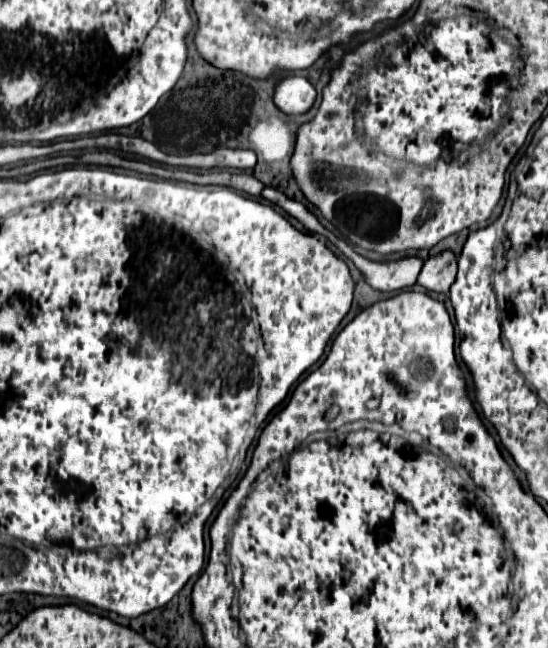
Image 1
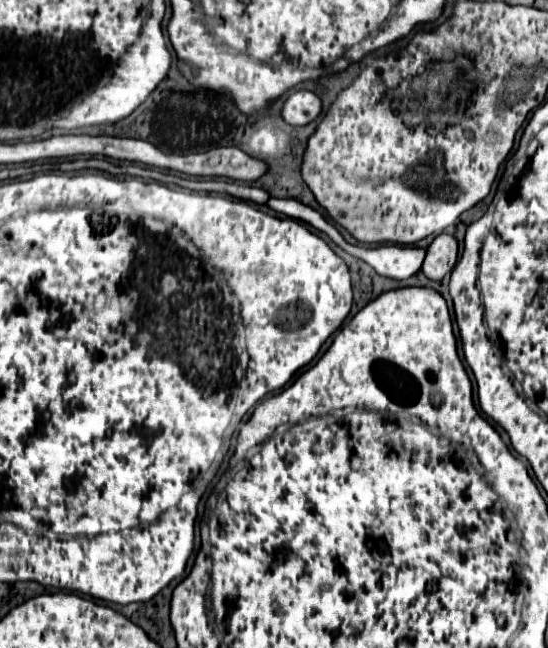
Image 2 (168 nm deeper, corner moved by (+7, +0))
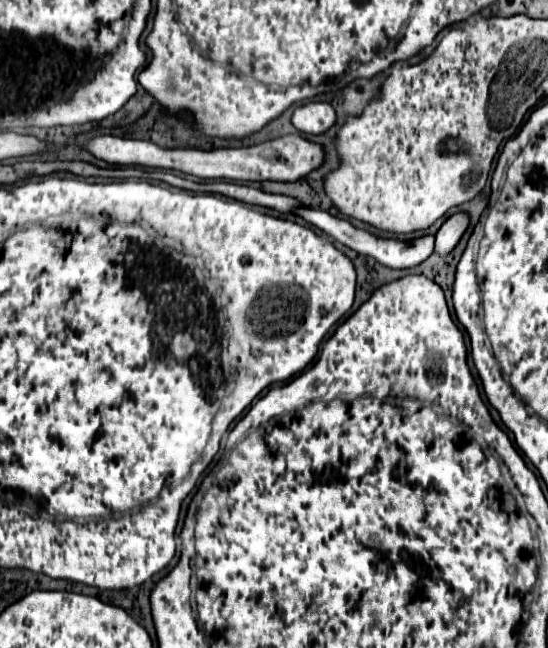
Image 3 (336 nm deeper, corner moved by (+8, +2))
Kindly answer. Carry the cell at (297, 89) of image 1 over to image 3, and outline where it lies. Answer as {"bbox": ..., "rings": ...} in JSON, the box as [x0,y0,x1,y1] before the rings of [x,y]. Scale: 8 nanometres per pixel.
{"bbox":[292,103,336,135],"rings":[[[306,103],[296,107],[292,115],[292,123],[296,129],[308,135],[326,133],[336,123],[336,111],[330,103]]]}

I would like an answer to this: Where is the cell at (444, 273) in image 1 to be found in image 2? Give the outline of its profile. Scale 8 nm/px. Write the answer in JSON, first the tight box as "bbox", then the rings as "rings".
{"bbox":[421,233,457,281],"rings":[[[441,233],[427,247],[427,255],[425,255],[421,271],[425,273],[427,279],[441,281],[447,273],[451,273],[455,261],[457,261],[457,241],[455,237]]]}

